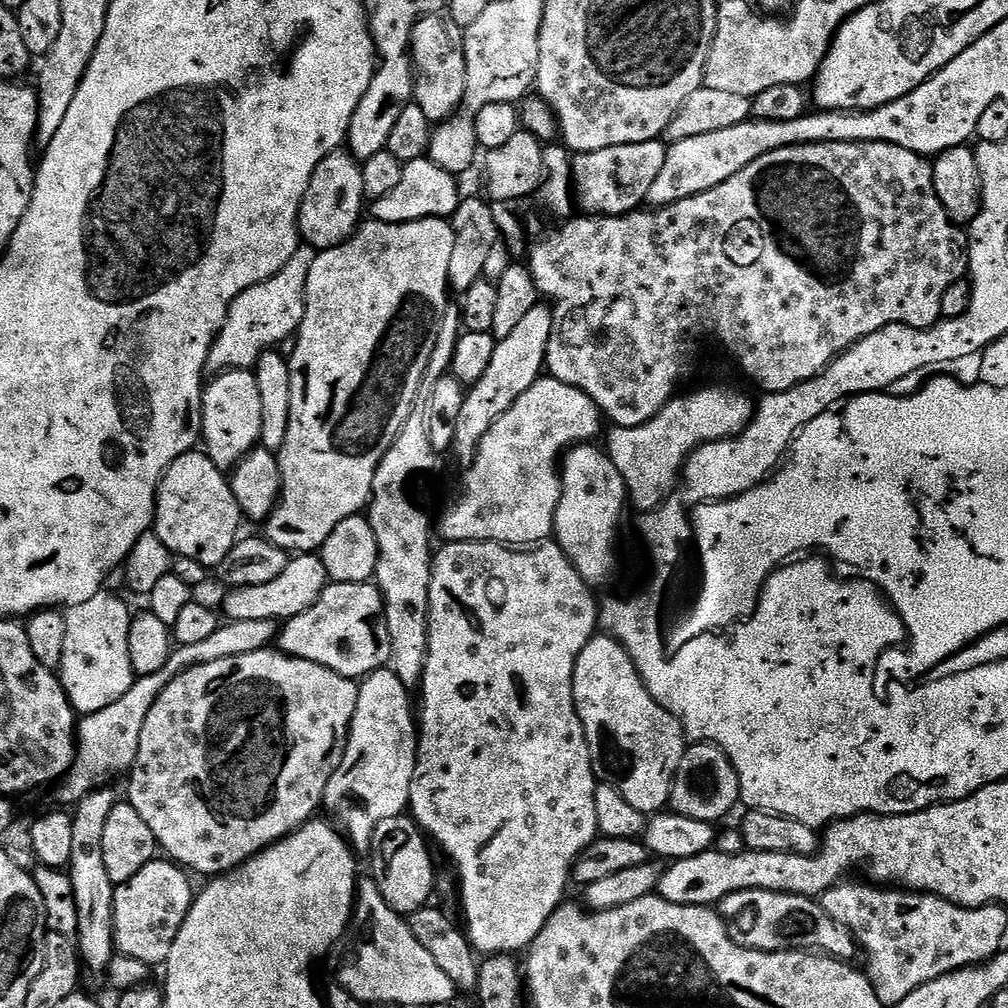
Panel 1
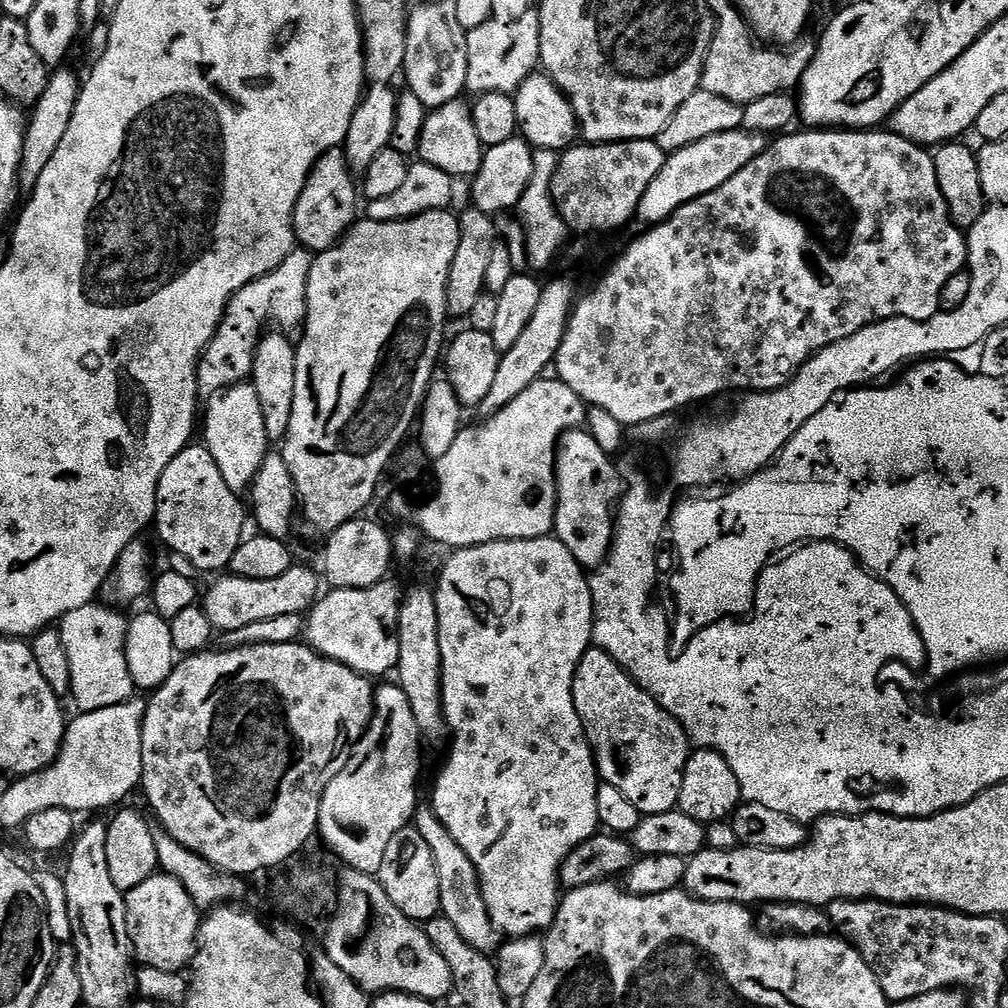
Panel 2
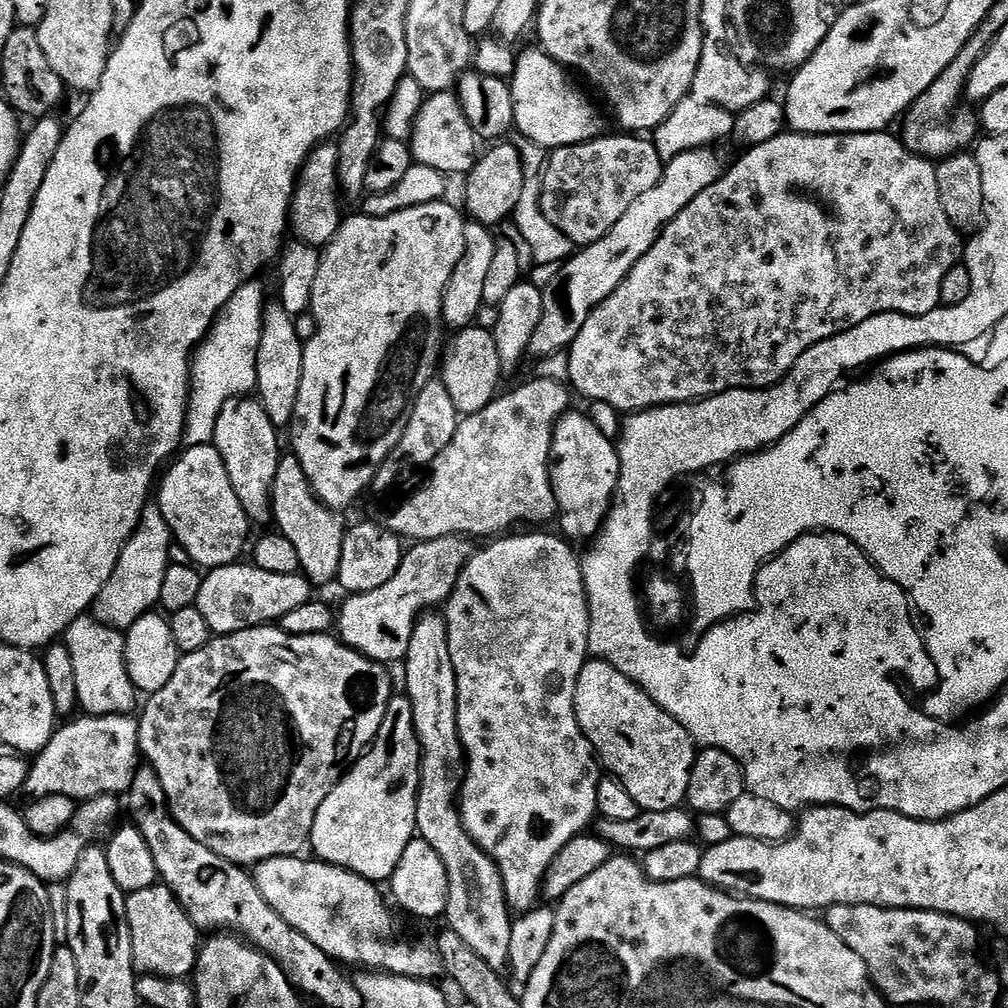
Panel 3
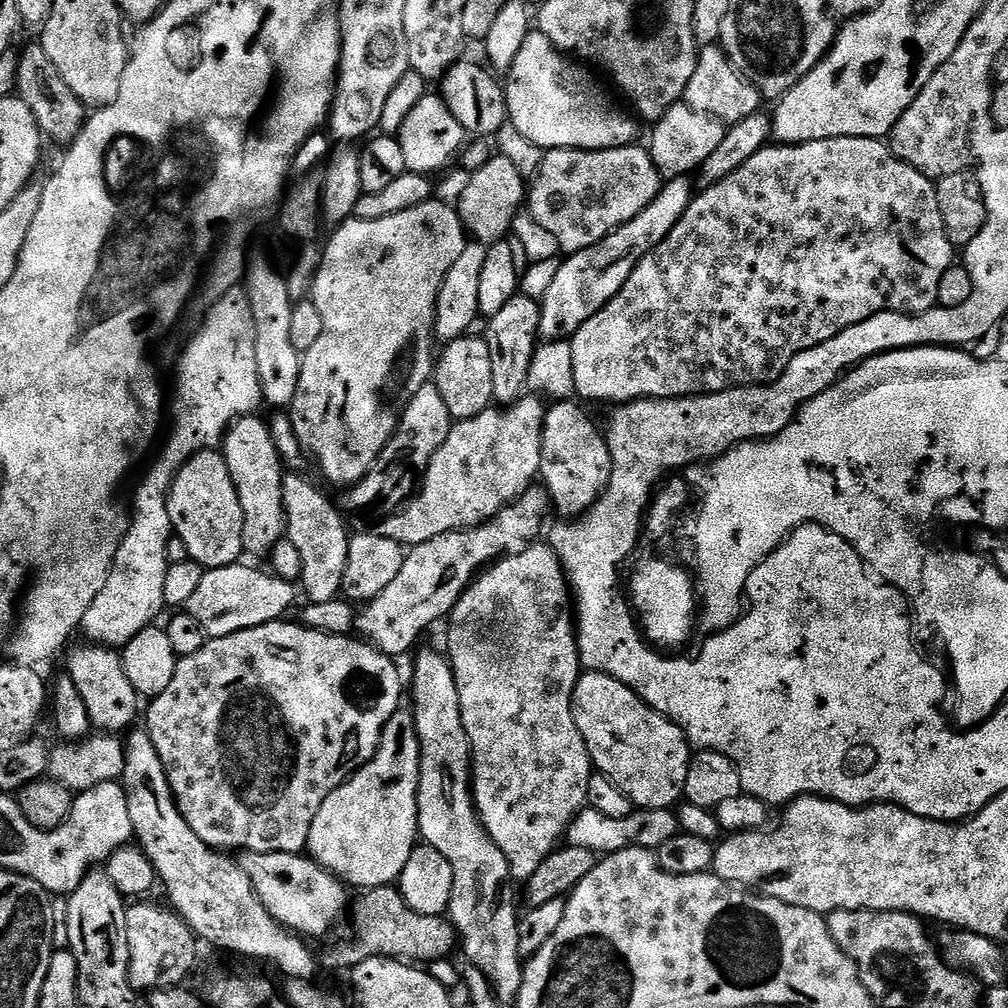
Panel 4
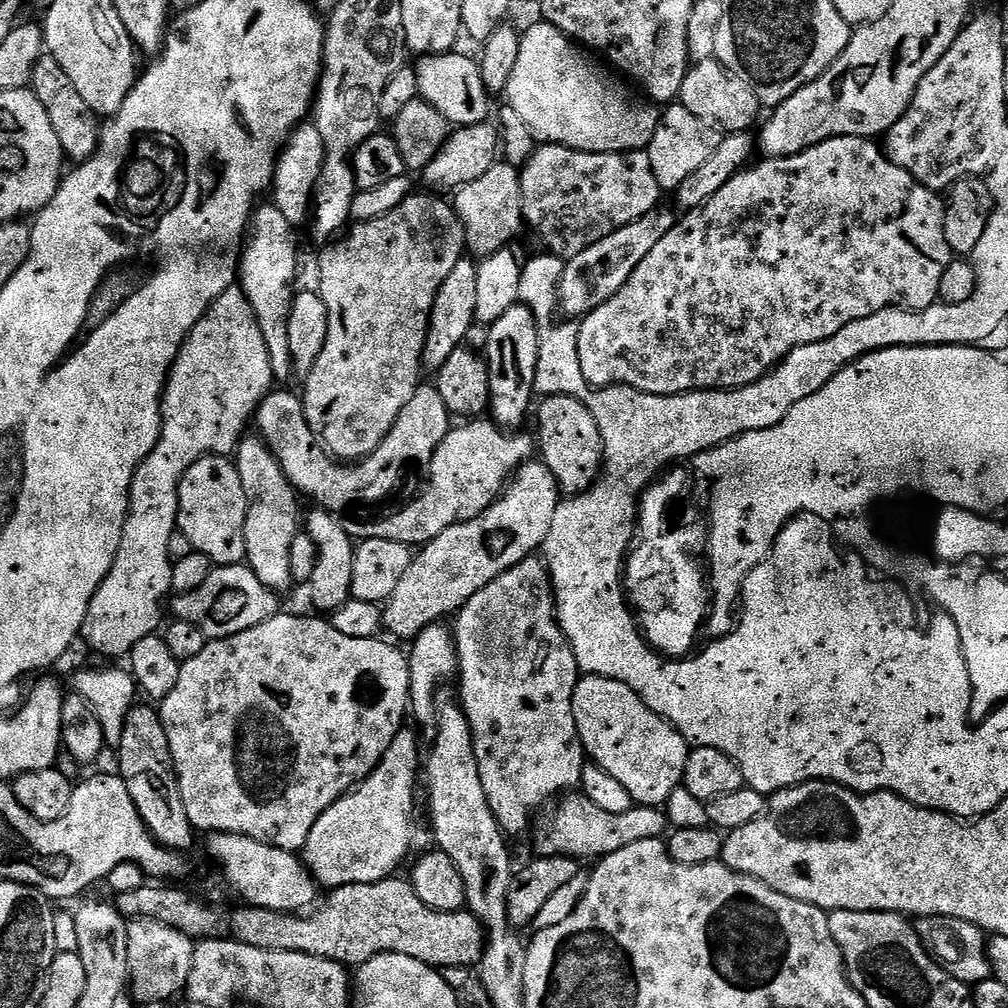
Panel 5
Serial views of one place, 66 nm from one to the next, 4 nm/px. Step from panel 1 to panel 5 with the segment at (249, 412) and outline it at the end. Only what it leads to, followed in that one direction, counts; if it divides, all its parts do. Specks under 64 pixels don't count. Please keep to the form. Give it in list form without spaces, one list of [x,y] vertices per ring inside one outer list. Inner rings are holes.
[[[248,434],[240,441],[234,453],[238,478],[242,478],[242,490],[246,490],[246,563],[258,574],[258,582],[274,593],[284,594],[294,584],[292,578],[292,547],[297,532],[302,528],[302,512],[298,493],[282,474],[282,466],[274,454],[264,445],[259,435]]]

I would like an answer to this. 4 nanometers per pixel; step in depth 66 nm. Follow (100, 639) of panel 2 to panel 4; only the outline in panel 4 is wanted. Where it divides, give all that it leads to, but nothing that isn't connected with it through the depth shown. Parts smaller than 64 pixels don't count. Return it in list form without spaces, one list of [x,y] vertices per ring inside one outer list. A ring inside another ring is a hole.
[[[83,643],[69,654],[66,675],[74,678],[74,686],[78,686],[82,702],[86,702],[93,729],[103,730],[108,734],[131,729],[137,723],[136,715],[139,712],[141,715],[142,698],[136,693],[134,686],[130,686],[130,678],[126,678],[121,653],[117,649],[105,648],[99,644]],[[122,728],[124,729],[121,730]]]

